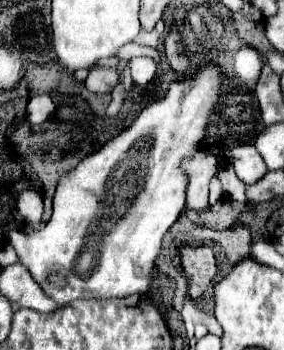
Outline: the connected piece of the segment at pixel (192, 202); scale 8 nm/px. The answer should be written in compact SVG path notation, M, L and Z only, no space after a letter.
M196 151L182 161L182 171L188 175L186 185L186 211L204 211L208 207L208 185L218 169L218 161L212 153Z

